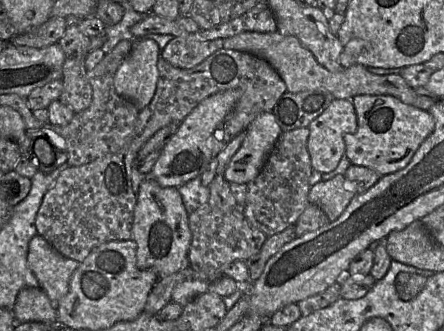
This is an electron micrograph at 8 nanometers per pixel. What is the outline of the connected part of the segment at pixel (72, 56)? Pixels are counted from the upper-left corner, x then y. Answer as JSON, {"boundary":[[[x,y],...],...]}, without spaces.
{"boundary":[[[74,25],[67,27],[58,44],[66,54],[61,78],[63,91],[59,100],[78,113],[87,109],[93,99],[93,90],[85,67],[91,38],[82,33],[78,25]]]}

